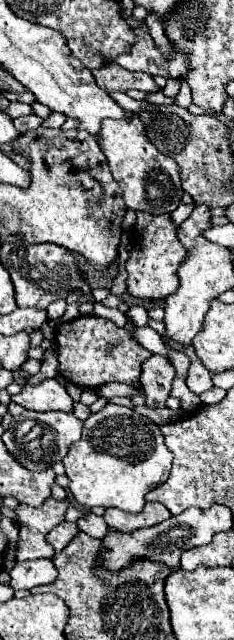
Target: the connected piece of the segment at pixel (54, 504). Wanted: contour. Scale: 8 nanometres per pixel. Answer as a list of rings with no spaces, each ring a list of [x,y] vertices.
[[[49,498],[41,508],[31,508],[27,504],[19,504],[17,508],[17,522],[19,522],[19,548],[17,548],[17,562],[25,560],[39,560],[47,558],[53,560],[55,550],[45,540],[47,532],[63,522],[65,510],[69,502],[59,502]]]

